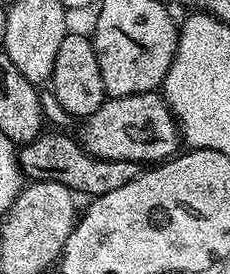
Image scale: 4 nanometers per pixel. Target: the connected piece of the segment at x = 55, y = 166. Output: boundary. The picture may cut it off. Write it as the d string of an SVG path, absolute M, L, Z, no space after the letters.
M46 130L32 142L21 145L18 164L22 172L31 181L51 180L68 186L71 192L81 194L86 198L112 194L112 190L120 190L120 186L128 186L138 176L140 165L136 162L123 160L105 160L96 158L86 151L77 139L65 136L62 130Z

